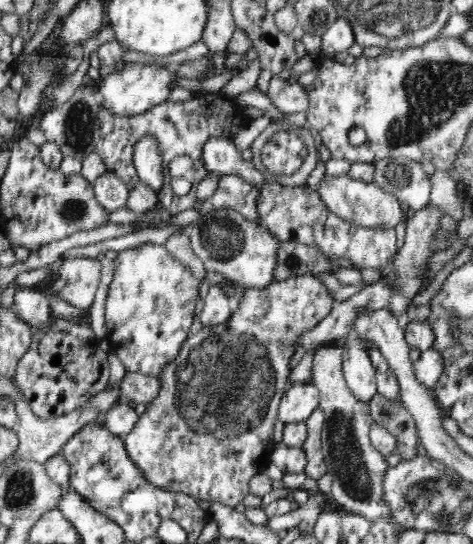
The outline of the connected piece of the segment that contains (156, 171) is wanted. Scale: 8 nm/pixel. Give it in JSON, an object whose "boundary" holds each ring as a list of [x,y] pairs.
{"boundary":[[[152,134],[143,135],[134,144],[132,159],[139,181],[151,187],[156,195],[161,193],[168,177],[160,142]]]}

